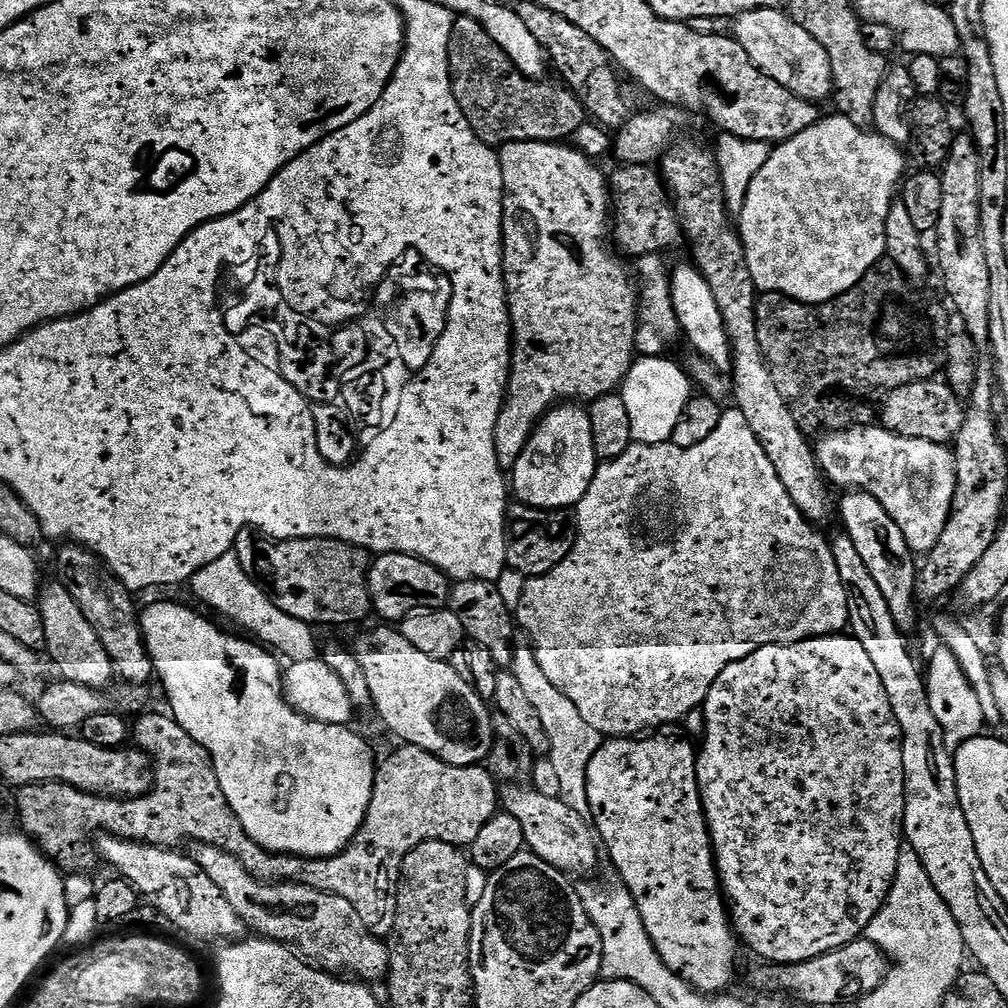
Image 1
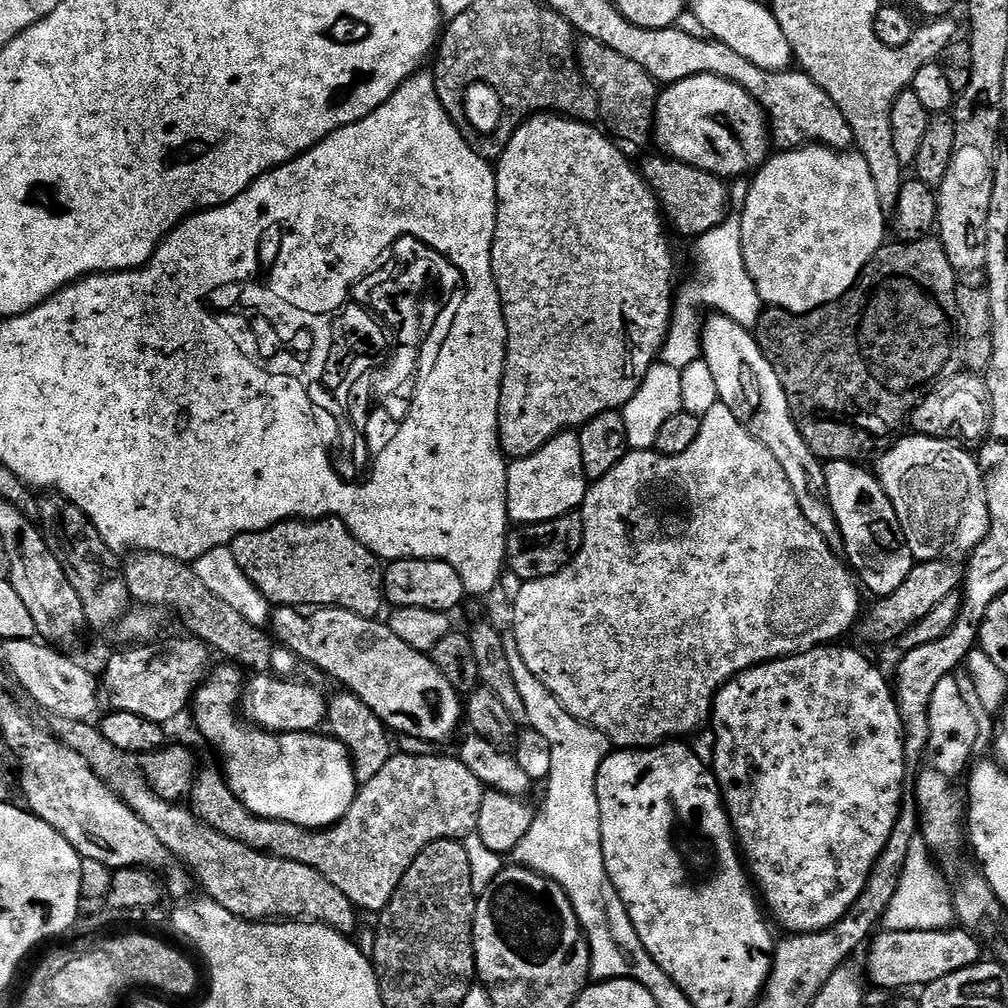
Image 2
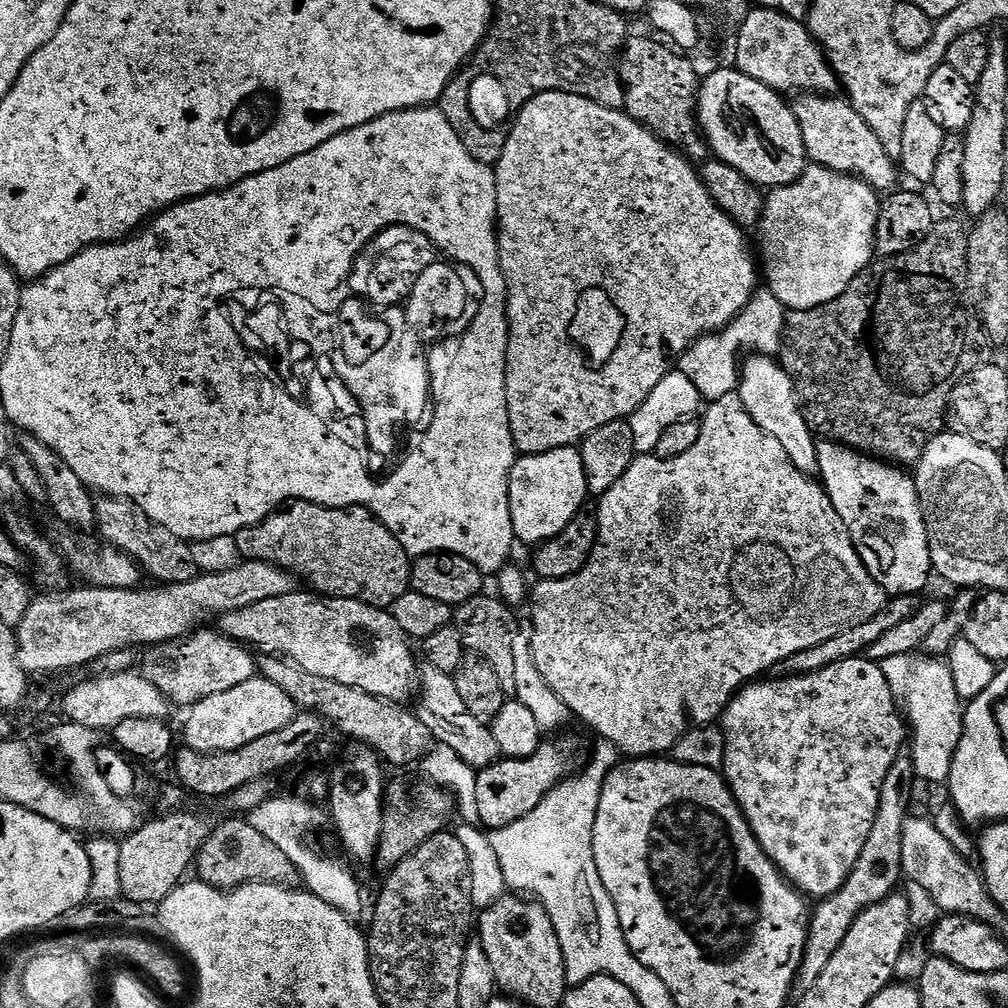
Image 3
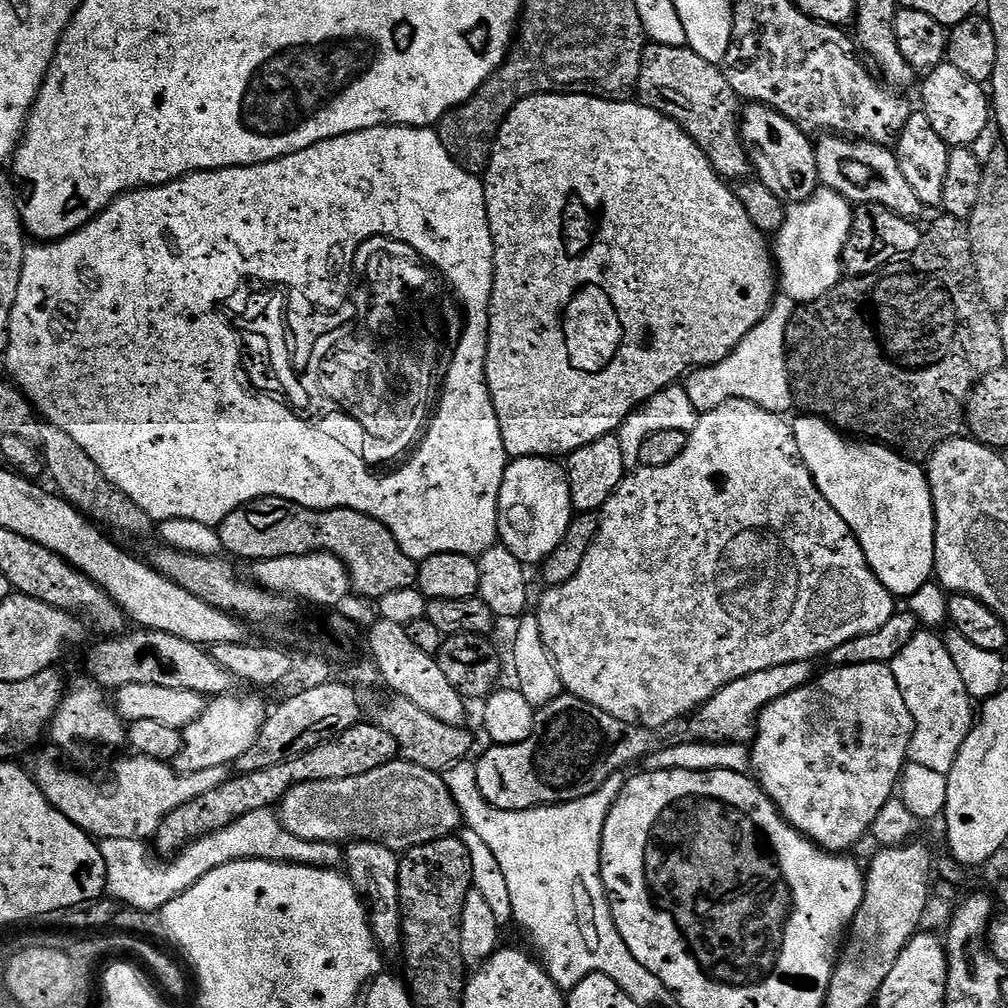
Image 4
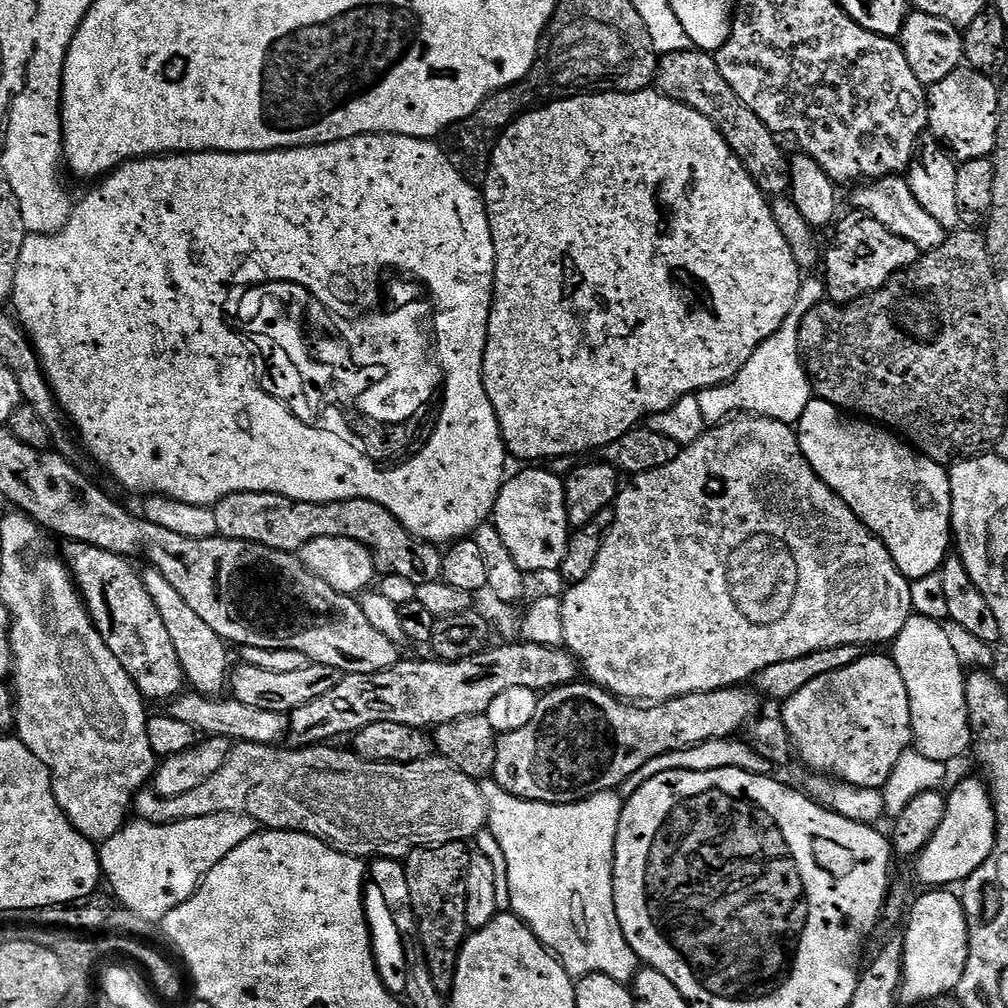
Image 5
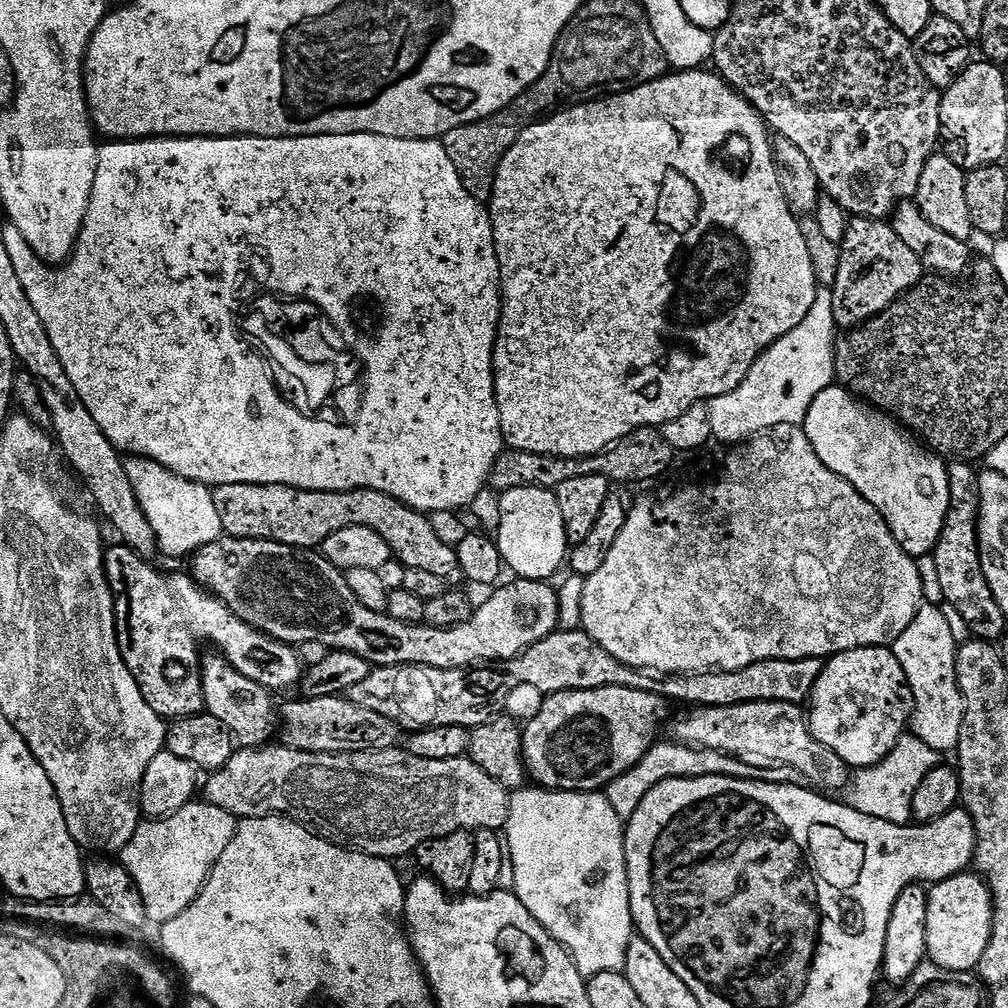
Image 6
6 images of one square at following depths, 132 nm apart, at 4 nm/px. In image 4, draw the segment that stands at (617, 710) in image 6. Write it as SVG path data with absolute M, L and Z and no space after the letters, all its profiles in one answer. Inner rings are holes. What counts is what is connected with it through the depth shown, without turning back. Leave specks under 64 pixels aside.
M812 660L786 662L786 666L770 666L770 670L758 670L758 674L746 674L746 678L738 678L722 686L714 698L701 704L691 716L675 725L675 739L698 744L751 745L756 739L756 727L762 710L766 710L770 702L778 702L778 698L786 698L786 694L811 684L814 679L812 666ZM567 694L554 698L546 707L539 709L538 723L532 736L516 745L493 743L475 761L478 774L478 790L482 790L482 798L490 802L498 810L530 810L531 808L547 808L549 804L565 804L578 798L586 798L594 794L606 782L606 778L623 773L623 768L631 766L635 760L643 756L651 757L657 751L657 733L650 728L641 728L627 724L614 714L606 714L606 710L598 710L590 702L577 696Z

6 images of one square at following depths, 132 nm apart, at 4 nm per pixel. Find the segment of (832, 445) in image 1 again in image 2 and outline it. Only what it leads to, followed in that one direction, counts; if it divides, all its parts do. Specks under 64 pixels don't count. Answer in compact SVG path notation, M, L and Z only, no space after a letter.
M915 434L899 440L879 453L874 475L898 514L913 557L917 561L943 560L956 558L959 552L971 554L990 526L979 459L964 449L967 447L950 440Z

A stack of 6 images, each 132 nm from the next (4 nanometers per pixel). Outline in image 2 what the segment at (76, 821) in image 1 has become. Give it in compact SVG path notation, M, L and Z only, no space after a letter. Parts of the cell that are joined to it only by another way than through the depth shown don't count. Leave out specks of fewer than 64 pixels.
M394 754L390 758L390 762L386 762L386 766L382 766L382 770L378 770L378 774L374 774L374 778L370 778L370 782L359 785L354 802L350 806L350 810L346 810L346 814L336 824L331 824L328 828L303 828L302 826L294 826L294 822L282 822L281 820L271 820L270 818L262 818L256 816L250 810L246 810L246 806L242 806L242 802L230 790L228 781L221 769L201 767L196 774L196 781L192 784L190 791L190 807L194 815L200 819L201 824L209 824L214 830L218 830L220 834L226 834L228 838L234 838L238 842L242 842L244 846L250 846L259 852L266 852L269 856L277 856L283 860L290 862L302 862L302 866L310 866L314 870L318 870L318 874L322 874L322 878L326 878L326 882L330 882L330 886L338 886L338 890L342 890L342 894L346 894L346 898L357 909L365 908L368 912L379 914L384 911L384 907L388 904L390 893L402 882L404 871L408 869L414 862L414 858L428 844L433 844L435 840L459 840L463 841L465 836L475 833L476 823L478 822L478 810L482 810L482 798L486 789L484 783L478 778L474 778L471 770L466 770L466 766L455 755L439 756L433 754L430 756L409 756L407 754Z

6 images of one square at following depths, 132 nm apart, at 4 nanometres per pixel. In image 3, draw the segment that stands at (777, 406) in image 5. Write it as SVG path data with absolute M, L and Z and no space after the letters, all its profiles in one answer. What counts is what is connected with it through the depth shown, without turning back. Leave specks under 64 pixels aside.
M767 290L753 292L748 305L726 327L718 332L701 336L678 357L678 370L686 374L693 388L705 401L721 400L733 395L740 382L742 357L745 354L775 357L779 353L780 340L784 336L785 315L784 304L778 302L778 298L774 298L772 292Z

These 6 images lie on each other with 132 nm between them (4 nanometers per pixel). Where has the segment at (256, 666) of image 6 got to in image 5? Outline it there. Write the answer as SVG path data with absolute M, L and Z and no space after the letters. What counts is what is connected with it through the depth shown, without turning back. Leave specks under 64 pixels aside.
M67 541L63 546L63 550L60 550L61 559L67 565L97 627L105 627L108 611L108 628L103 629L104 641L114 658L122 662L126 674L130 674L145 701L175 700L185 691L186 679L181 672L170 635L147 593L141 573L132 569L133 561L86 543Z

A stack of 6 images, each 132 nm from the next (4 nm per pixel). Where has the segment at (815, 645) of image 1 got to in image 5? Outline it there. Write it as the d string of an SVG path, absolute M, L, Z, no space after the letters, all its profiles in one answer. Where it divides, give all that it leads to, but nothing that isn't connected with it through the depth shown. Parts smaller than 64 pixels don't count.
M864 654L850 666L842 666L842 670L834 670L830 674L822 674L822 678L814 678L814 682L802 686L798 694L783 701L782 708L788 739L795 755L796 752L800 755L801 762L808 768L816 768L812 770L817 773L843 780L845 784L853 784L855 788L883 789L891 772L898 765L898 758L913 743L912 715L906 682L902 682L902 674L888 654Z

